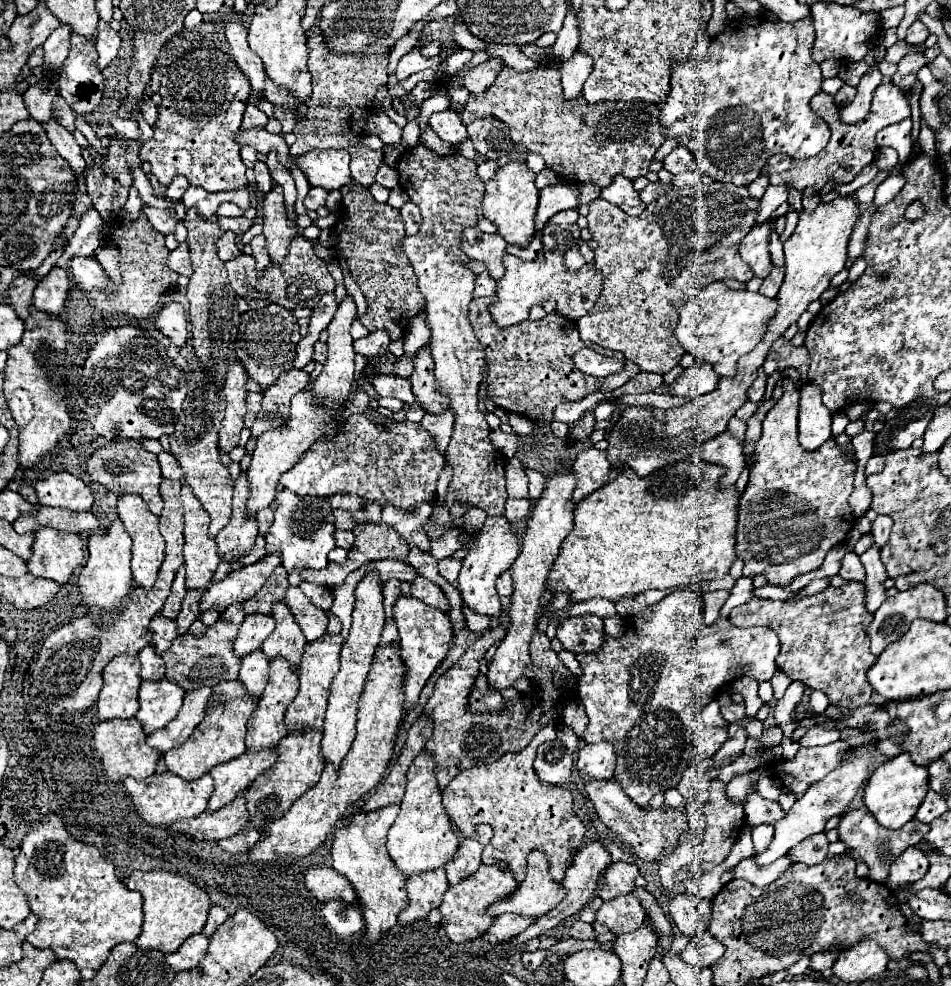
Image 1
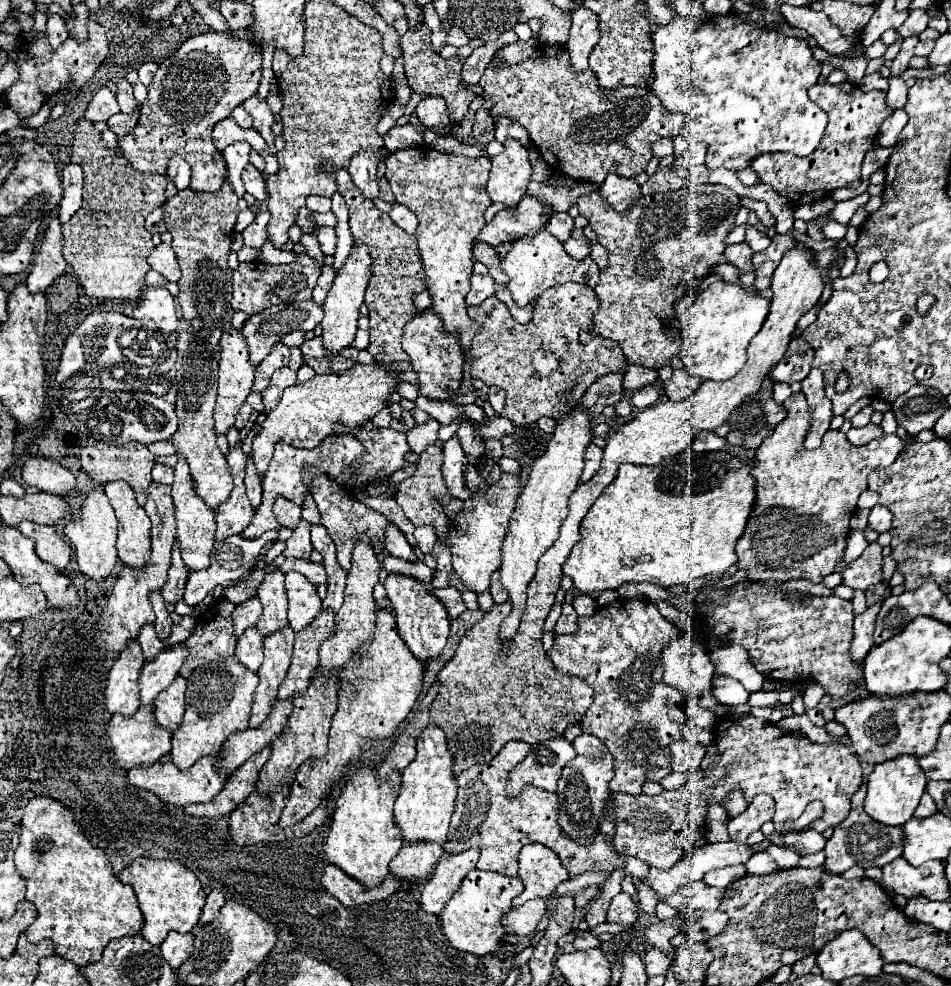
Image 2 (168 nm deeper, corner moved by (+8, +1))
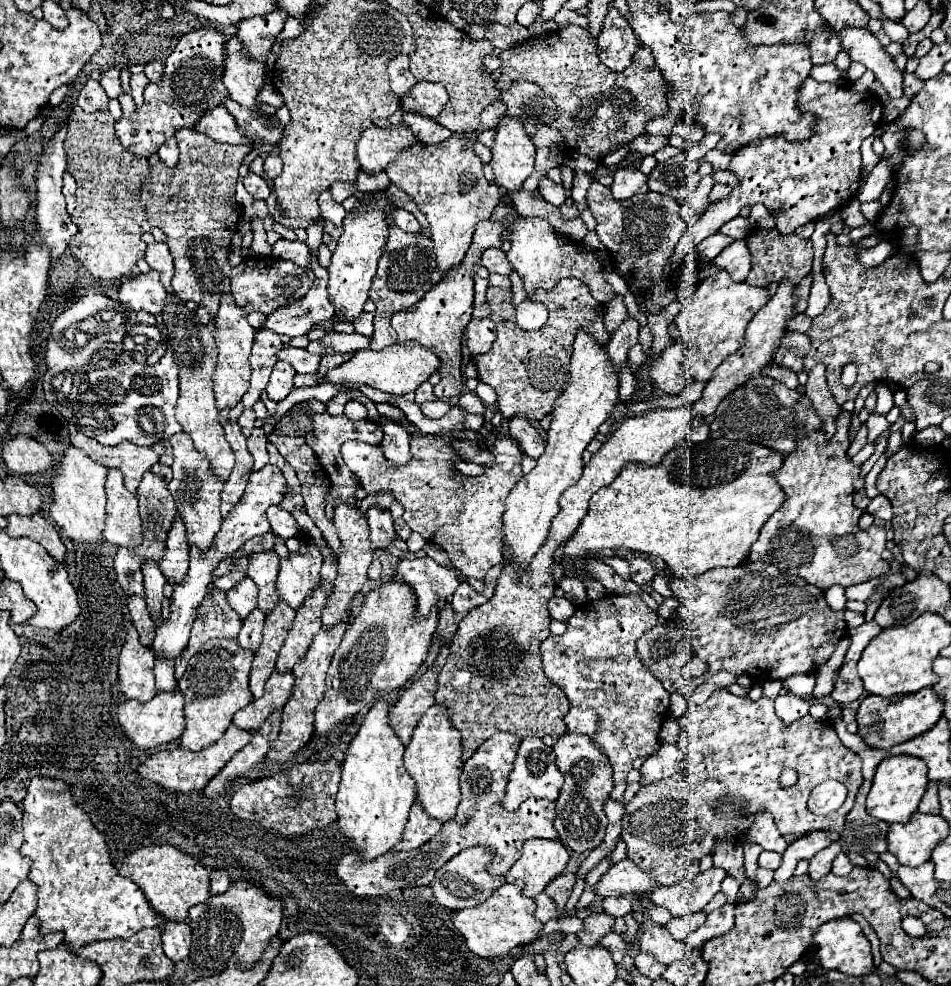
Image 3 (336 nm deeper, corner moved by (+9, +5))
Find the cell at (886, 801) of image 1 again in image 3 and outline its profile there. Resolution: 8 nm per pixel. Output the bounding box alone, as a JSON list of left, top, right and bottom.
[866,755,928,823]

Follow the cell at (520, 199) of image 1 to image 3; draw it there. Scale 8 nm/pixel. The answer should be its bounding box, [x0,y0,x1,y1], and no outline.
[492,117,536,193]

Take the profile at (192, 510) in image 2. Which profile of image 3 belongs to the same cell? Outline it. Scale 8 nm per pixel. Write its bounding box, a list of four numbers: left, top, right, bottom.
[168,433,224,551]

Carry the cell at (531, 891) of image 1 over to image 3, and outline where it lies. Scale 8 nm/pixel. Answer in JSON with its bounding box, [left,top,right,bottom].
[506,839,568,897]

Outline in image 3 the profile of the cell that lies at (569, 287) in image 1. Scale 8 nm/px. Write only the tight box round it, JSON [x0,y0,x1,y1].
[506,217,616,303]

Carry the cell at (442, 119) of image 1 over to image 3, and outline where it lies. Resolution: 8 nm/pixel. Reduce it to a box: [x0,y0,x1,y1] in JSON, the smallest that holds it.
[402,81,448,117]

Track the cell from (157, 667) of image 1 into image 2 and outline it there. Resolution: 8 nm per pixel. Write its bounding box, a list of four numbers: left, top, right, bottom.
[137,623,165,659]

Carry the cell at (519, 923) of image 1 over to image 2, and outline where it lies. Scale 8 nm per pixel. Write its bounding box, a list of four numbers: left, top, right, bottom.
[503,899,547,935]

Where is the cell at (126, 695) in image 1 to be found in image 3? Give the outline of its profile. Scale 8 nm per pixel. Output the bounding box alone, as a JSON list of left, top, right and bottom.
[118,627,156,701]

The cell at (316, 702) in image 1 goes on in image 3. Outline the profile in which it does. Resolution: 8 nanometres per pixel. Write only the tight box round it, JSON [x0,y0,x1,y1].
[276,583,332,673]

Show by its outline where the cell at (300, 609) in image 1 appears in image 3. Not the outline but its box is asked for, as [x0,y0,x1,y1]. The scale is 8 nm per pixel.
[276,539,322,609]

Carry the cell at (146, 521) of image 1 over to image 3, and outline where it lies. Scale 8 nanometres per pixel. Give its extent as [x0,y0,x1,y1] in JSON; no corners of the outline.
[104,469,142,551]

